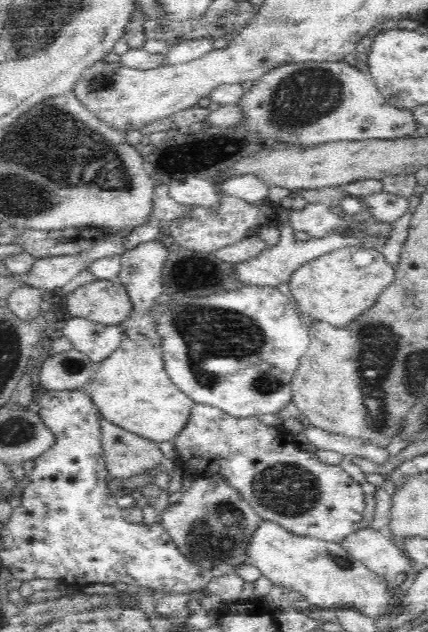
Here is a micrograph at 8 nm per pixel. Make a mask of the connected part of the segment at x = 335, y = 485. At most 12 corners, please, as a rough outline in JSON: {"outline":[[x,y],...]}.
{"outline":[[198,404],[172,444],[261,520],[340,543],[365,492],[284,426]]}

